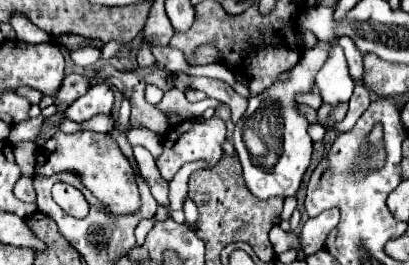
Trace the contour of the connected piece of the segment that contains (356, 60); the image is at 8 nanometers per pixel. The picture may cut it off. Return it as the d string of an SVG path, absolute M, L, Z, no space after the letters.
M341 37L339 45L341 45L343 51L345 51L351 77L353 77L355 81L361 81L361 79L363 79L363 55L361 55L361 51L353 45L353 41L351 41L349 37Z

